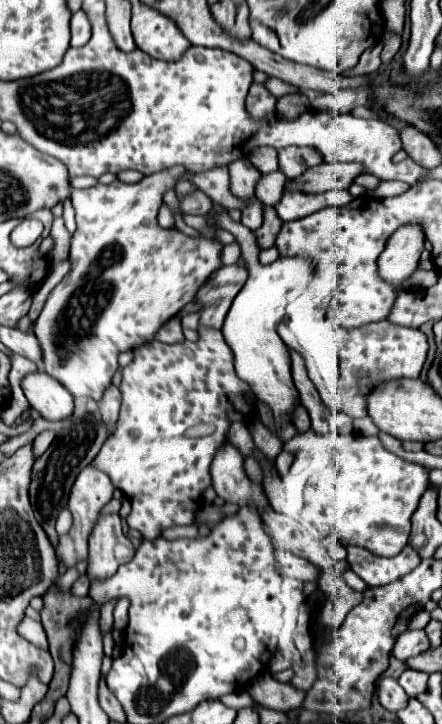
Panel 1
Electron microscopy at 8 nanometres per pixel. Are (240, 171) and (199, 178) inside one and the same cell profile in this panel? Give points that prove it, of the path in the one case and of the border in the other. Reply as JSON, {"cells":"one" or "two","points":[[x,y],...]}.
{"cells":"two","points":[[228,166],[230,178],[230,191],[232,192],[232,195],[235,195],[237,198],[243,200],[246,199]]}

